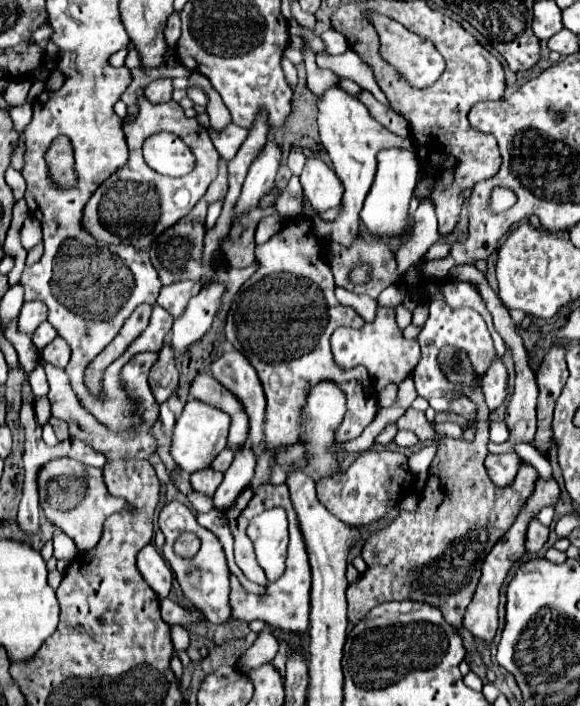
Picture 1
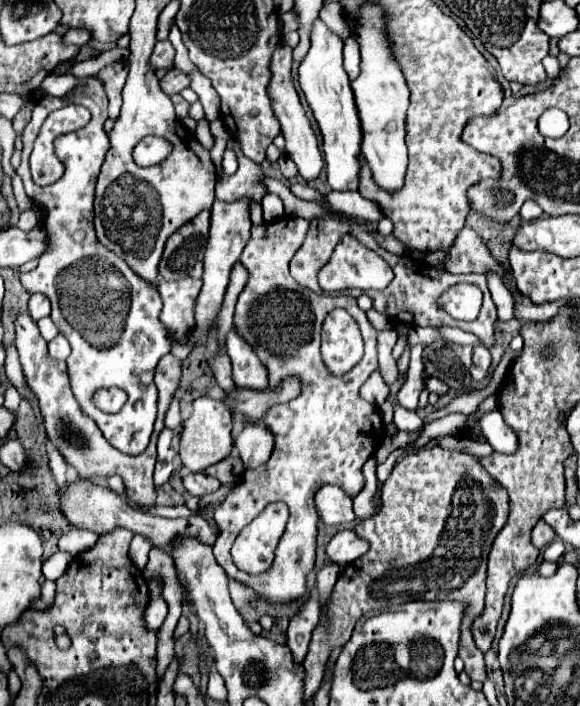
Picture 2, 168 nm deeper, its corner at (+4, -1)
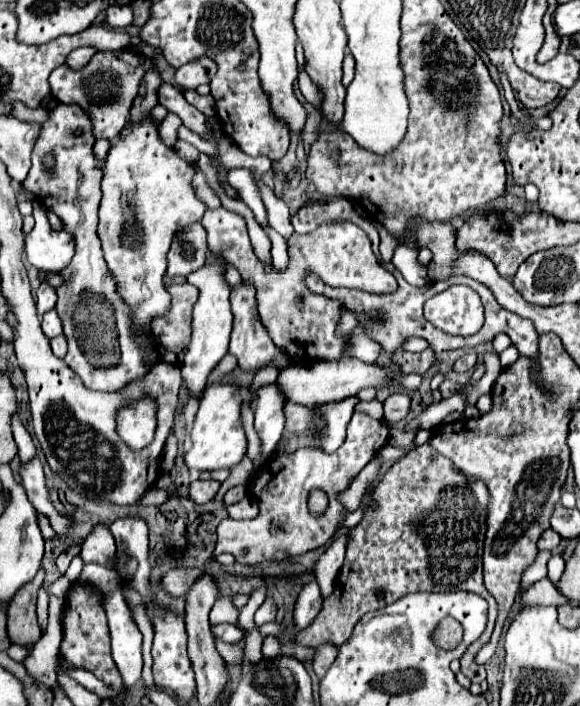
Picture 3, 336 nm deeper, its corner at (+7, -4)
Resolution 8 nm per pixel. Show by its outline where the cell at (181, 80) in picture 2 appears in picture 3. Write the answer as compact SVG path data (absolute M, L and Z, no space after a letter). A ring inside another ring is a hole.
M199 57L187 65L181 65L175 71L175 83L179 89L191 91L203 83L209 83L215 71L217 71L217 65L209 57Z

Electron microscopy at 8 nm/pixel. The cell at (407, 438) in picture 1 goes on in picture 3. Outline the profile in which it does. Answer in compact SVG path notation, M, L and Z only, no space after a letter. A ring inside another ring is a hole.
M347 533L337 537L317 559L315 563L315 579L321 587L322 597L327 598L331 595L335 588L335 577L337 571L343 565L343 557L345 557L345 545L347 545Z

